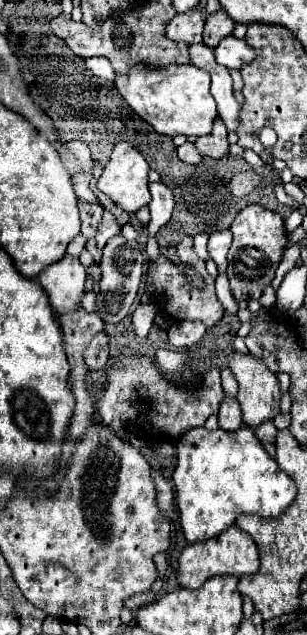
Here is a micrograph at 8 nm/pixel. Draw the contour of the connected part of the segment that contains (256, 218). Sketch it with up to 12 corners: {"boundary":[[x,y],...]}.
{"boundary":[[246,205],[232,221],[228,279],[258,299],[288,245],[280,213]]}

